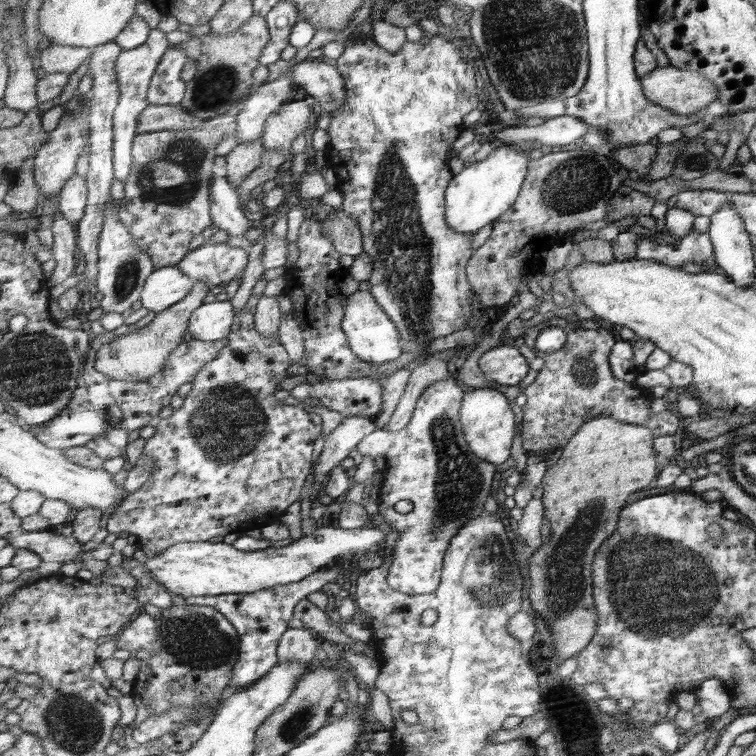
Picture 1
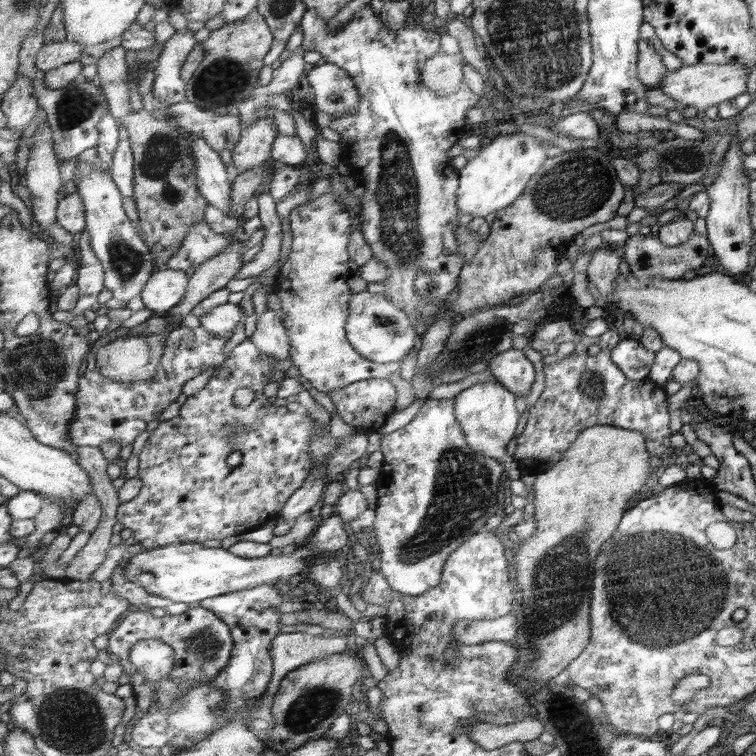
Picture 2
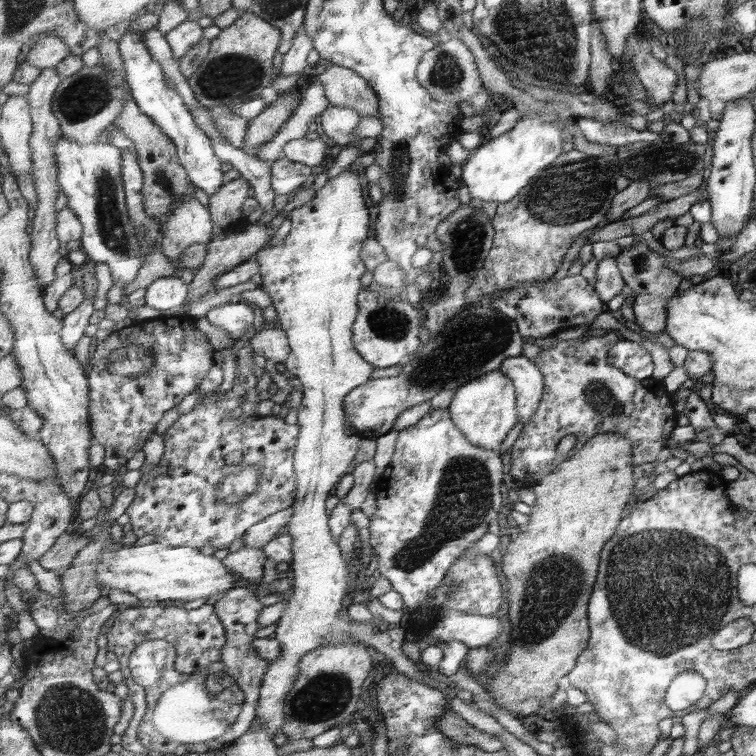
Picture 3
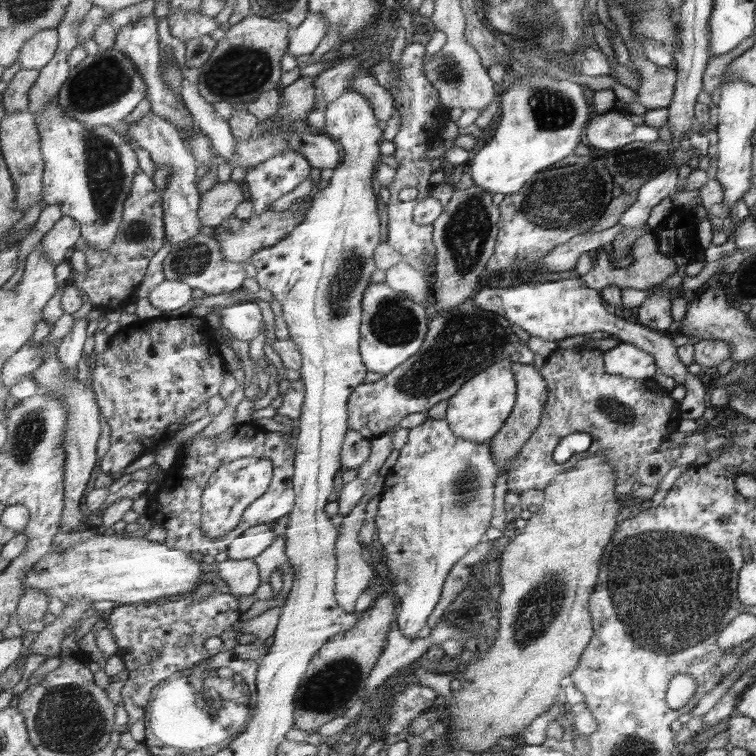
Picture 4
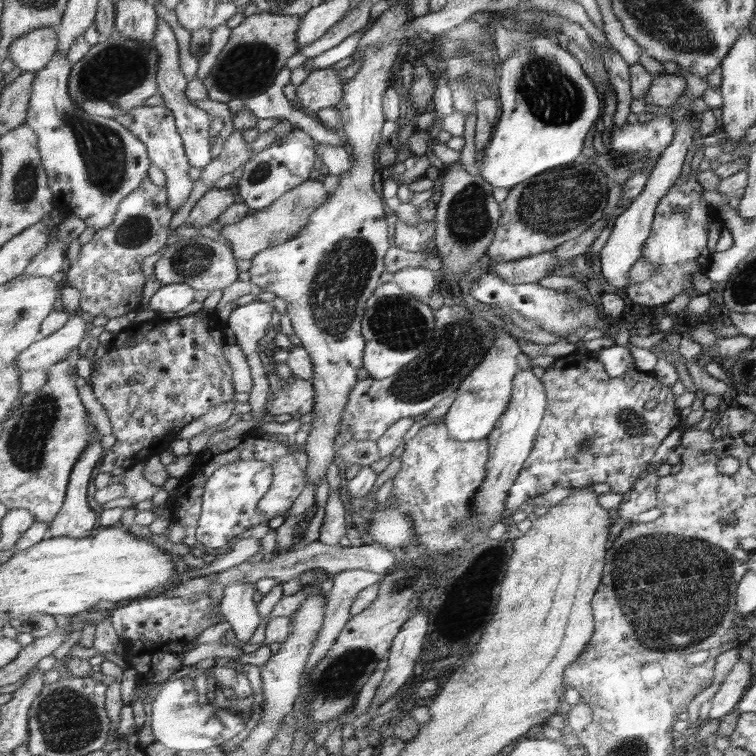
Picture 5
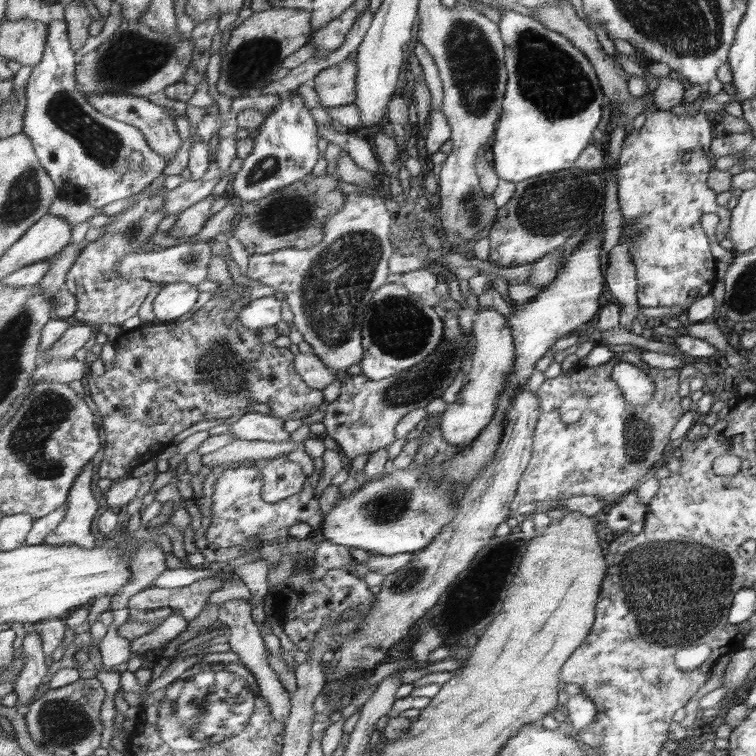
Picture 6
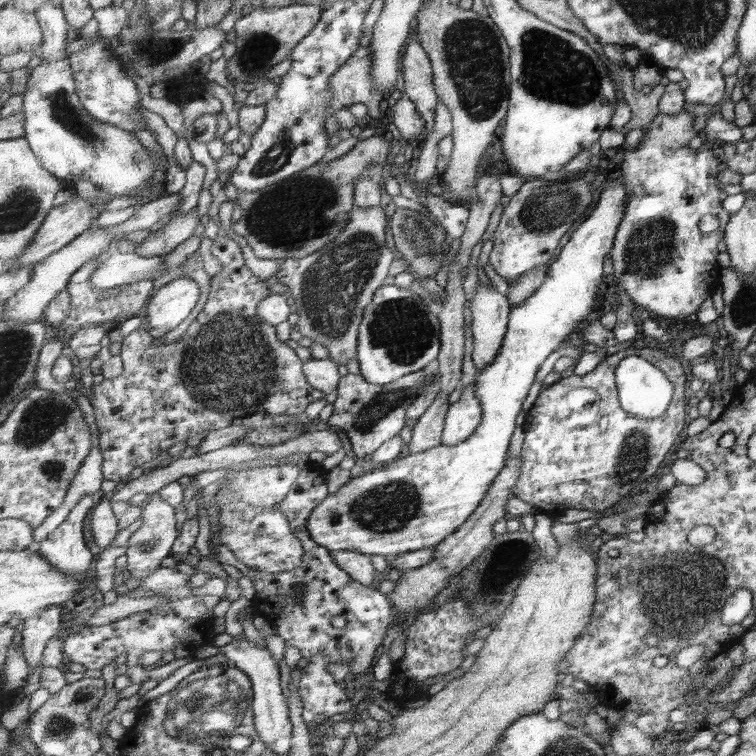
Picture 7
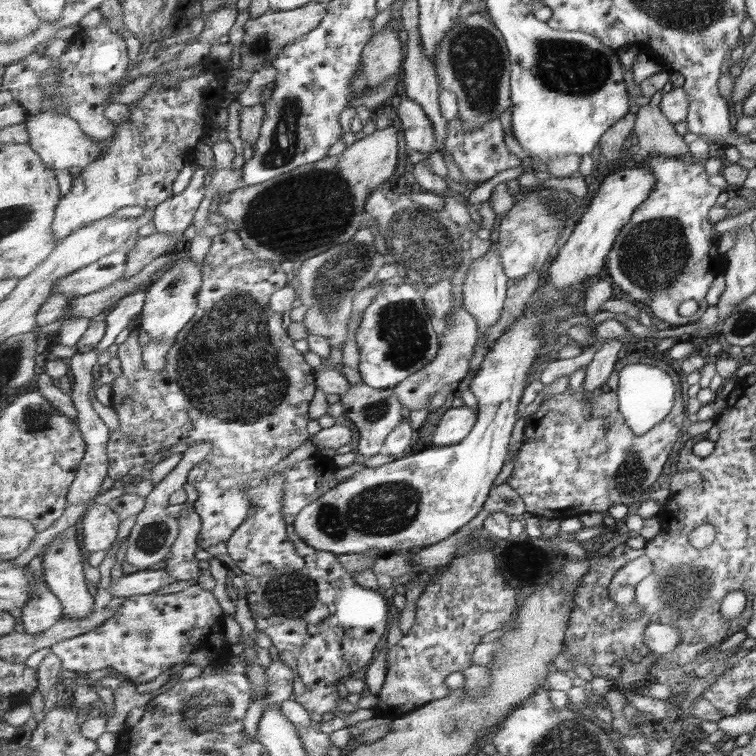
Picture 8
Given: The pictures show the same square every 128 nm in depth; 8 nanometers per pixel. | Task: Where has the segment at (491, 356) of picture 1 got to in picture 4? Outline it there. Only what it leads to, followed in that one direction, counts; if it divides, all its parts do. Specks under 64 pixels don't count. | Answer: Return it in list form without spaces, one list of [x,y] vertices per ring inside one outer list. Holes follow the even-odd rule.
[[[514,362],[512,368],[515,371],[515,378],[518,382],[518,400],[513,412],[511,412],[511,416],[503,423],[503,428],[493,437],[490,444],[493,454],[495,454],[495,462],[498,463],[498,469],[501,472],[513,465],[515,456],[519,456],[523,446],[529,442],[529,438],[533,436],[535,430],[541,425],[549,395],[547,380],[543,378],[540,370],[534,368],[532,364]]]

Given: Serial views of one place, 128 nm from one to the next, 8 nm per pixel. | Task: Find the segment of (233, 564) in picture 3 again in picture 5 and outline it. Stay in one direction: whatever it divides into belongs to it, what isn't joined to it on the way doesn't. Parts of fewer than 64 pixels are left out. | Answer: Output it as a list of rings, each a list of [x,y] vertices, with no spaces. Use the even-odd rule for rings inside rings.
[[[235,584],[224,588],[224,596],[219,604],[225,621],[233,626],[237,642],[246,643],[255,636],[262,617],[257,612],[255,585]]]

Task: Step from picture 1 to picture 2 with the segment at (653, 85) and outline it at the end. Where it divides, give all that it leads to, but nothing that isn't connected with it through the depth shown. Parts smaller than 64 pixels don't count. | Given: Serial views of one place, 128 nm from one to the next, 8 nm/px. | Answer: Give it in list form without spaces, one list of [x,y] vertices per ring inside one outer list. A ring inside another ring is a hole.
[[[697,64],[695,66],[683,65],[678,70],[668,72],[662,81],[661,90],[671,99],[681,103],[682,107],[694,107],[697,111],[705,111],[711,106],[717,107],[721,102],[733,100],[740,94],[747,93],[747,80],[750,70],[743,64]]]

